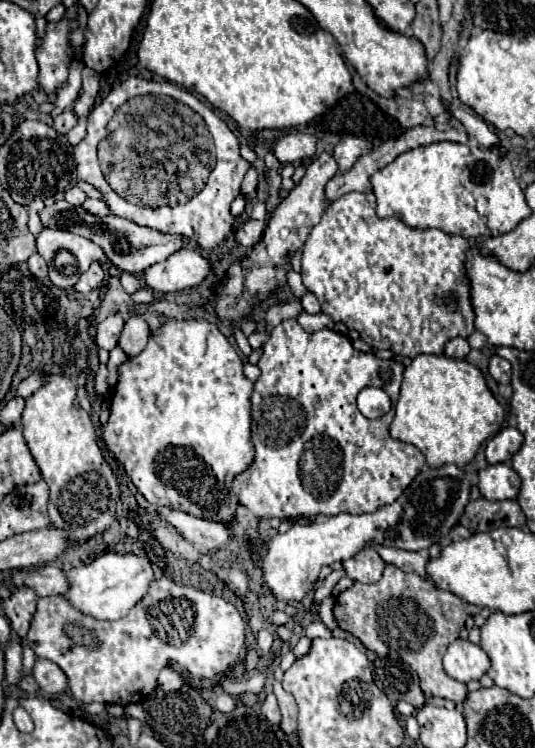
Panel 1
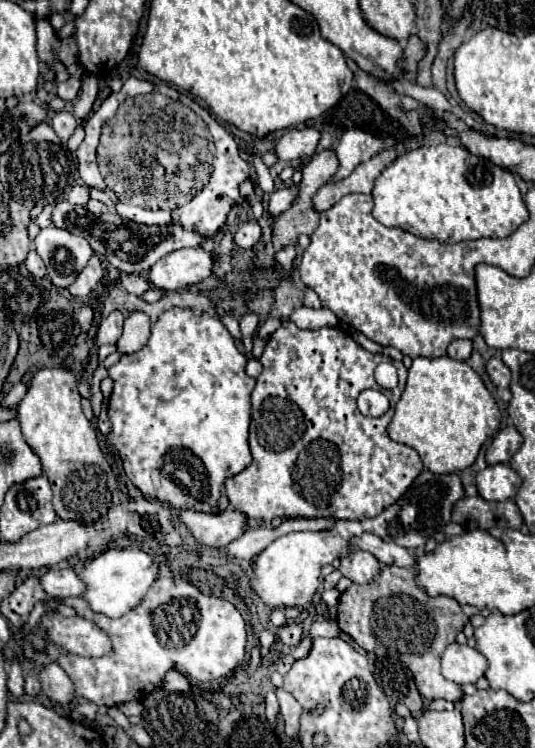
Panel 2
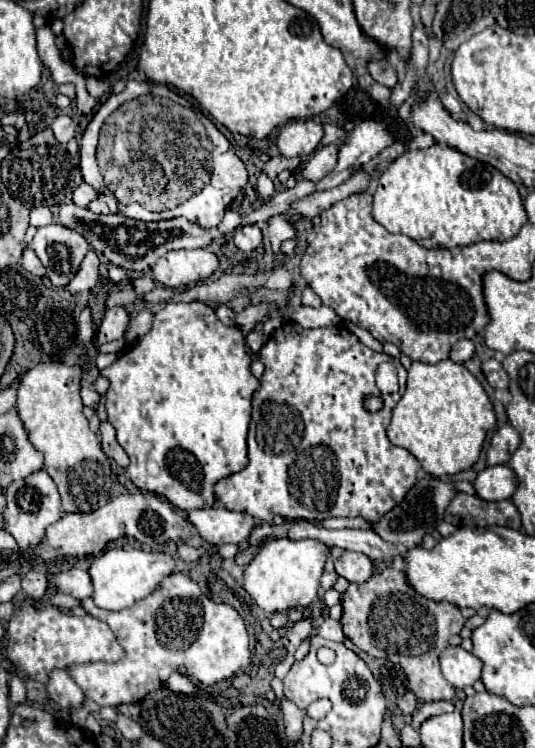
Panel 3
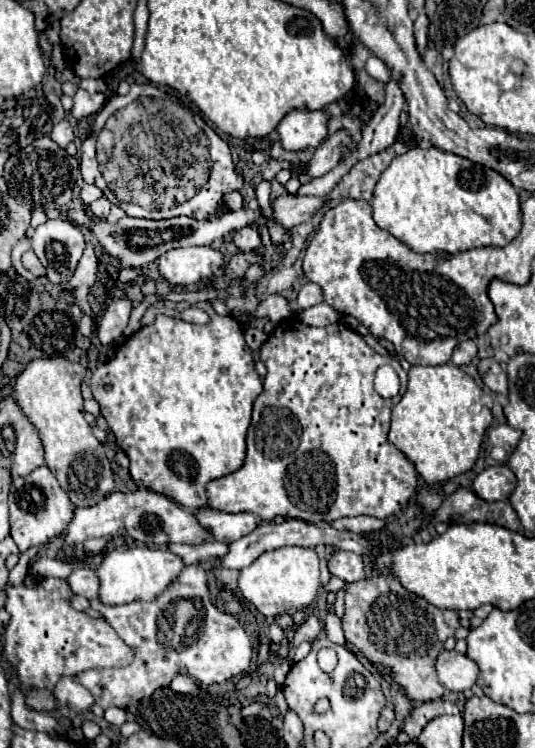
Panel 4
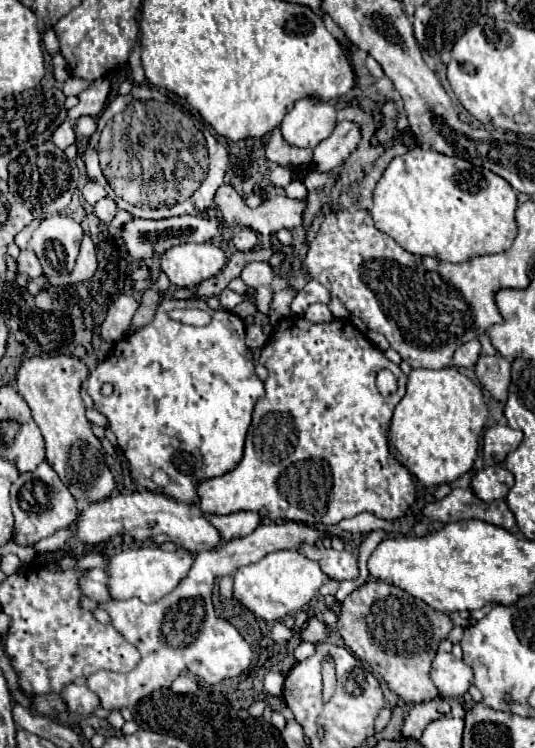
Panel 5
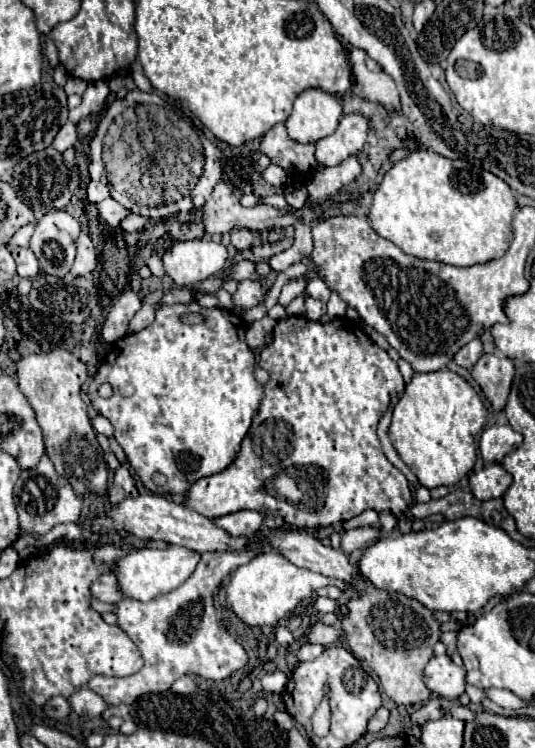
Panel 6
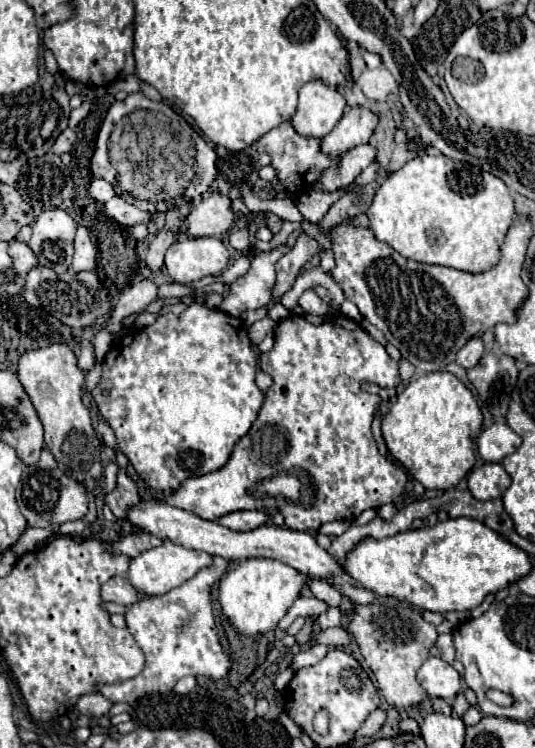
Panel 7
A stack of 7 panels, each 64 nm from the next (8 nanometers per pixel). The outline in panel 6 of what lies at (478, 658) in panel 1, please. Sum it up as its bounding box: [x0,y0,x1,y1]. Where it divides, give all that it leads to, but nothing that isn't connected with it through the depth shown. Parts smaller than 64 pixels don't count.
[424,654,466,700]

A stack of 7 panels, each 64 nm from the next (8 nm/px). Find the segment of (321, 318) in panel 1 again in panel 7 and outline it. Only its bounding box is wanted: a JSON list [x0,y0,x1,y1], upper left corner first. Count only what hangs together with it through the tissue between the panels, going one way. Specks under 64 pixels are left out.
[300,290,328,316]

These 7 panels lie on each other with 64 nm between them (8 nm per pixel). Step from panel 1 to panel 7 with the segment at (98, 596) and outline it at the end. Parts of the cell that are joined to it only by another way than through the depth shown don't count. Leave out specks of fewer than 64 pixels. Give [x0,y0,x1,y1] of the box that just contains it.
[128,540,212,598]

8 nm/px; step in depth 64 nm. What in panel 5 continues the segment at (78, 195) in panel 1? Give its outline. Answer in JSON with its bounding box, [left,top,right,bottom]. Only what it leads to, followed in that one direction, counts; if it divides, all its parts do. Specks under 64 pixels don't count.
[82,182,106,204]

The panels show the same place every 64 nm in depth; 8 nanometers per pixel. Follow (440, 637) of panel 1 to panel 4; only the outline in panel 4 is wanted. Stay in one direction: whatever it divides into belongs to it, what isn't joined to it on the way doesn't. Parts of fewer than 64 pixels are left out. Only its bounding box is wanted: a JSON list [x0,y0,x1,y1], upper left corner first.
[342,572,460,702]

